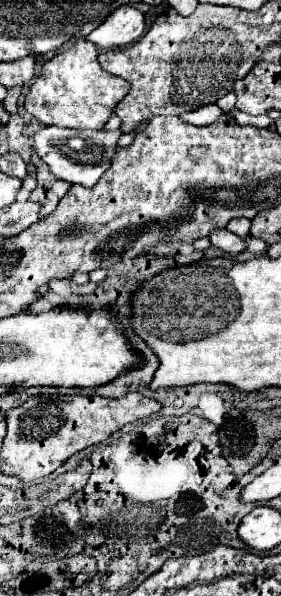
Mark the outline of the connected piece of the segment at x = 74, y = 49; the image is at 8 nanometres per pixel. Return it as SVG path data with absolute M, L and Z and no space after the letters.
M78 41L70 49L58 53L42 65L40 77L30 87L24 107L42 125L70 127L70 129L102 129L110 119L116 103L130 91L130 83L108 75L98 67L98 49L90 41Z

